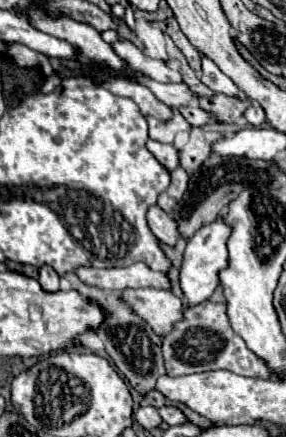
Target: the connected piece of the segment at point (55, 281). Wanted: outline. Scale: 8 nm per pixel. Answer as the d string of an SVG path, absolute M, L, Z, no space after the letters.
M51 266L39 268L39 284L45 292L57 292L59 290L59 276Z

